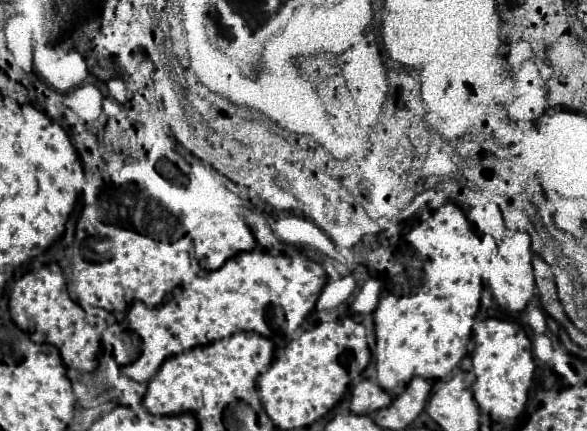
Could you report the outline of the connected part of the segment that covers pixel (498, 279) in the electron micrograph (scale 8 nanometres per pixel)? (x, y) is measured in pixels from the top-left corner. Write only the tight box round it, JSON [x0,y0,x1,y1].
[488,231,536,311]

